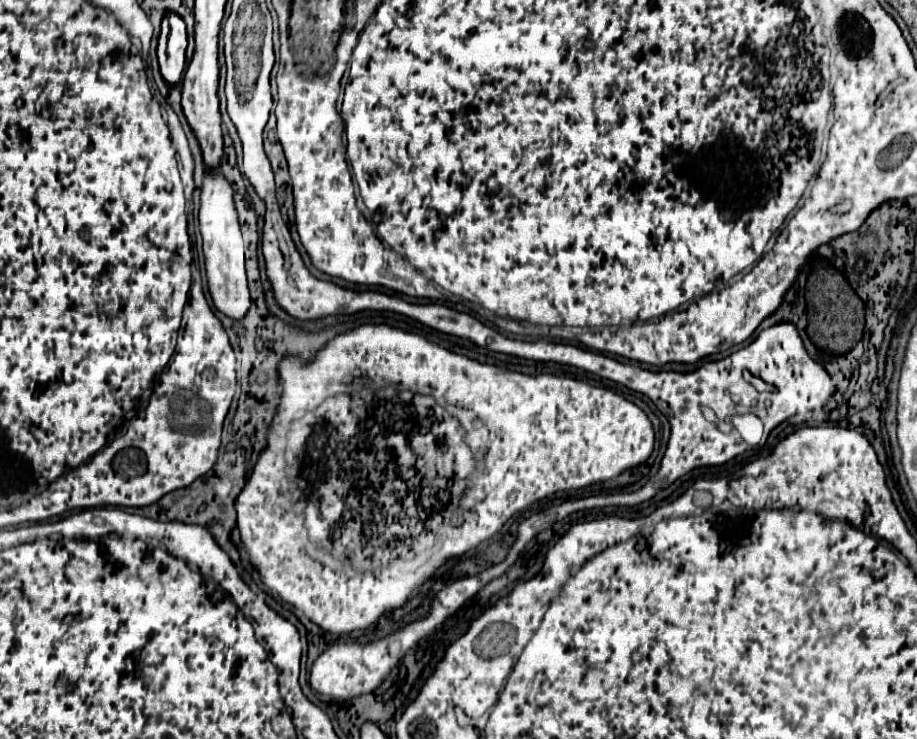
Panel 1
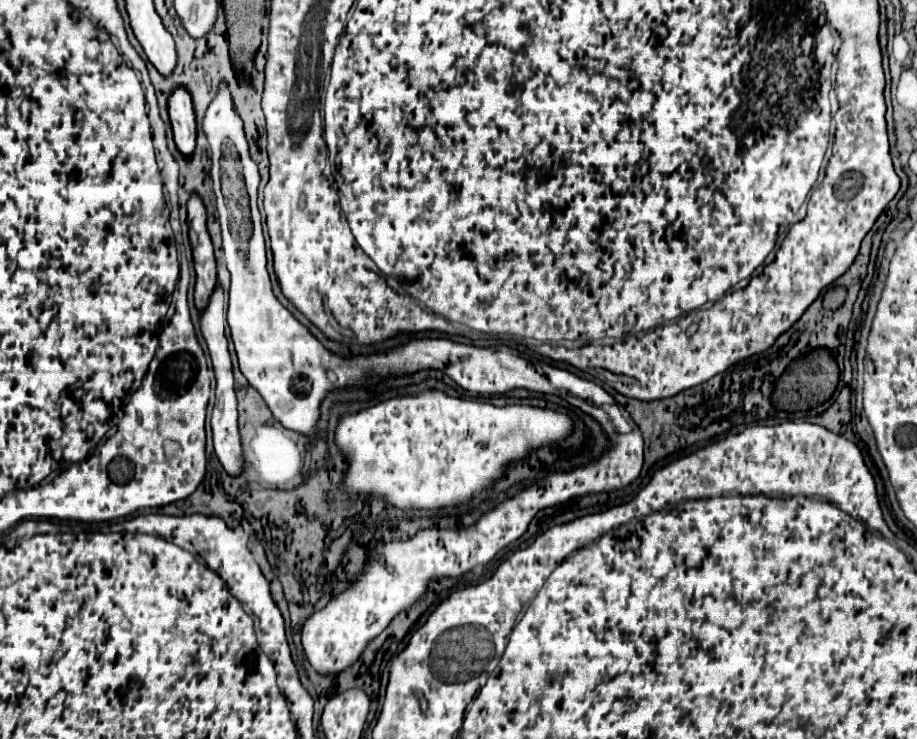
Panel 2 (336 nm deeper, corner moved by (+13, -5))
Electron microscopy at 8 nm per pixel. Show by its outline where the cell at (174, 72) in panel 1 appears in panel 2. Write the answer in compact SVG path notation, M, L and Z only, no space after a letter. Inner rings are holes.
M178 88L170 96L168 112L170 112L176 148L184 158L190 158L196 148L196 114L194 114L192 98L184 88Z

